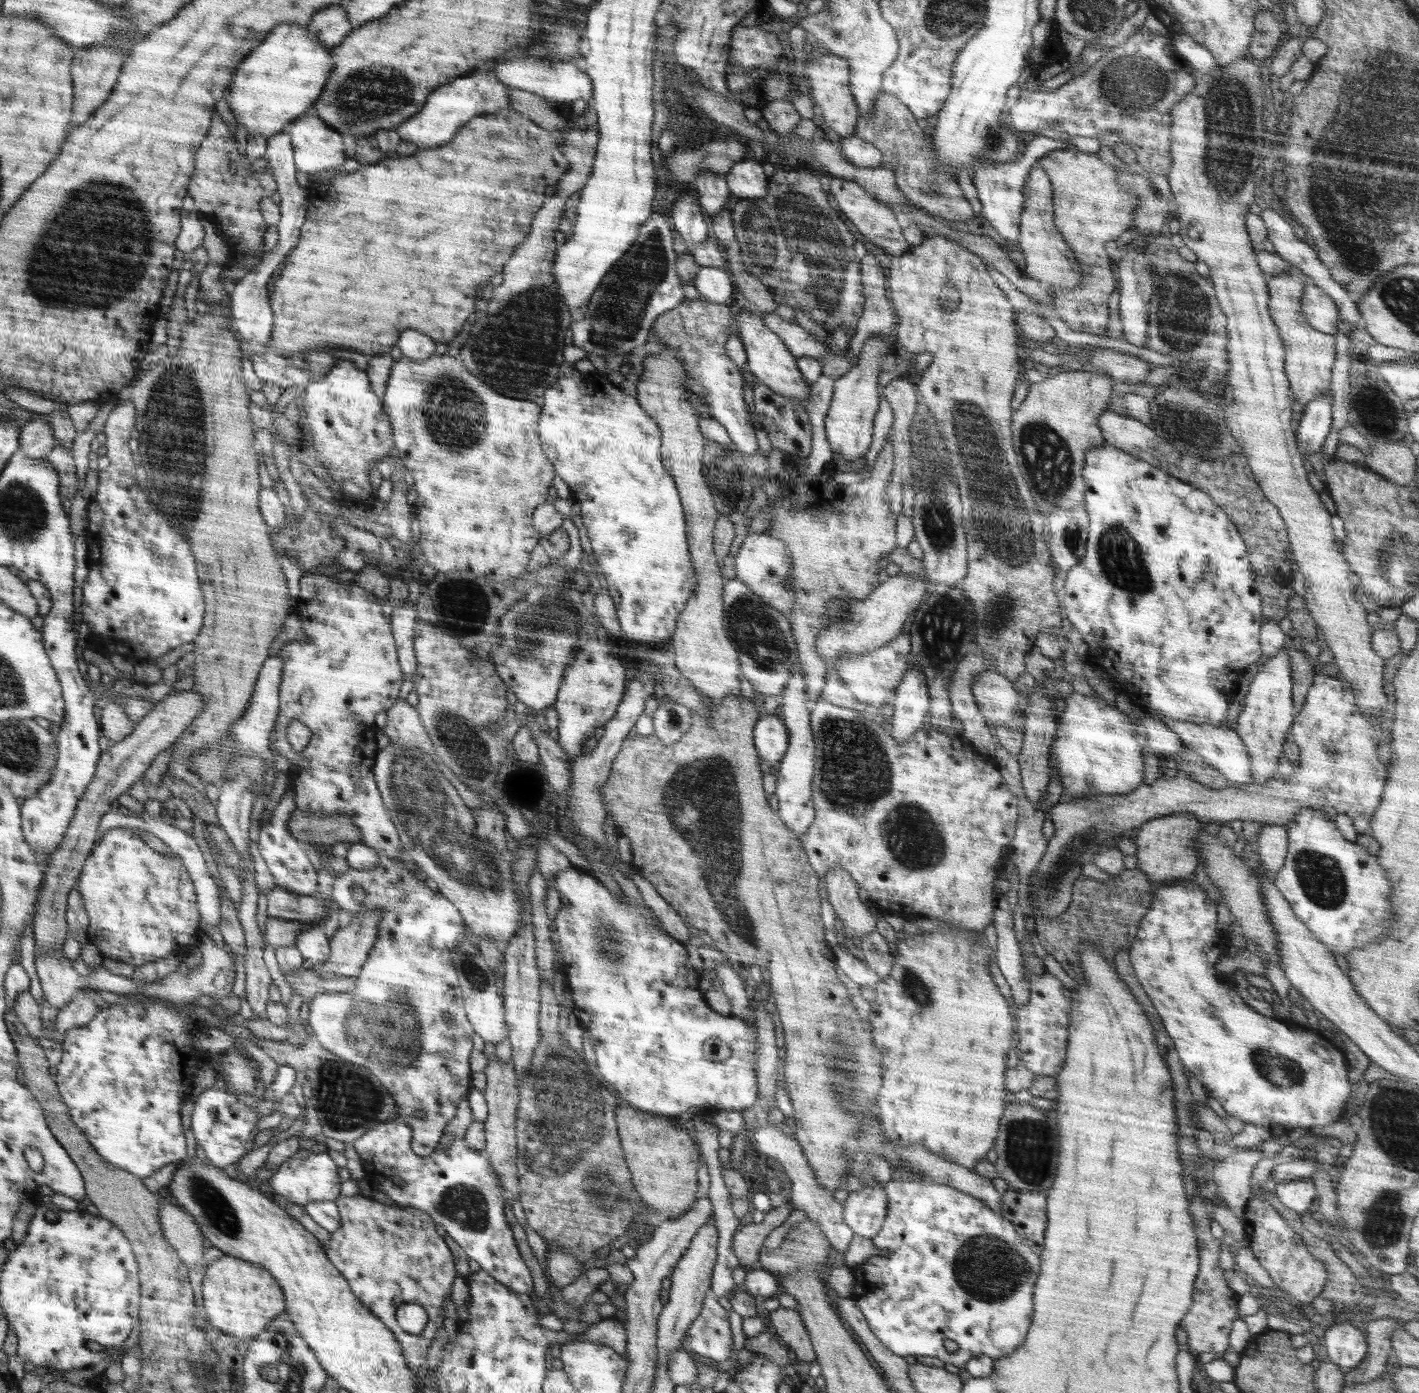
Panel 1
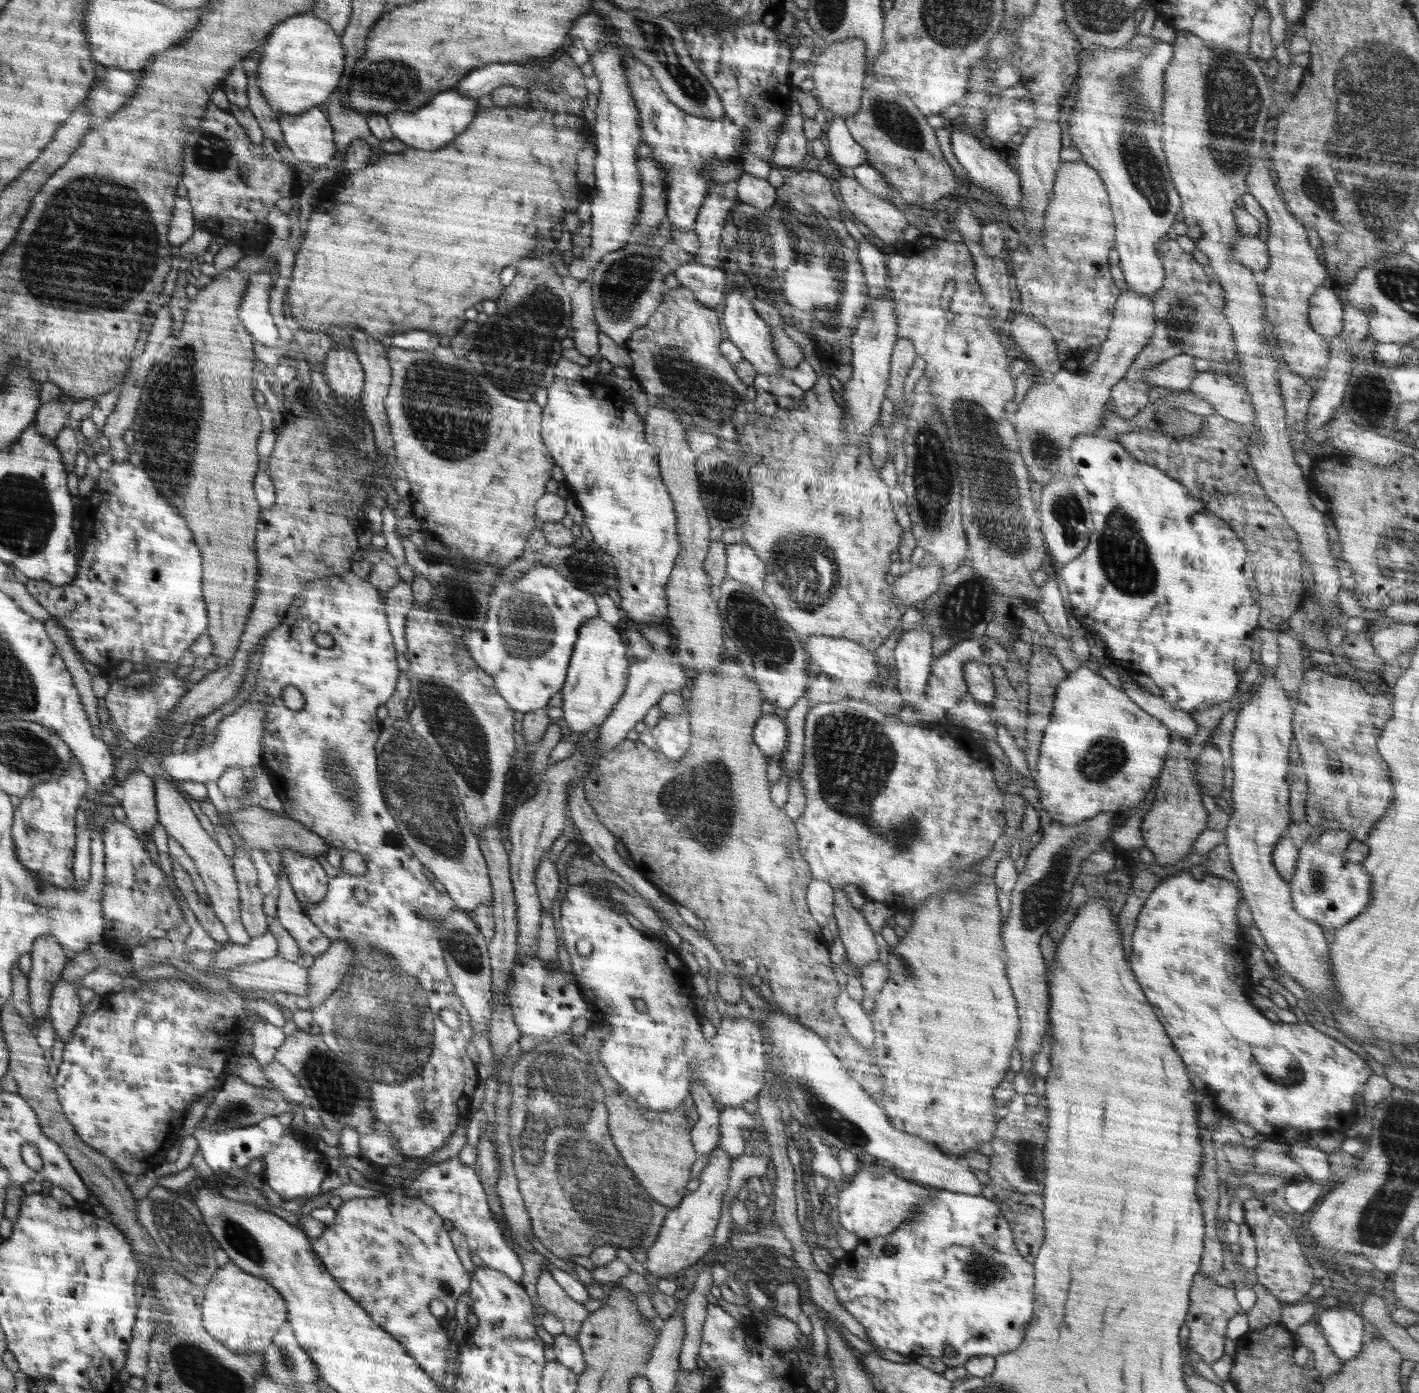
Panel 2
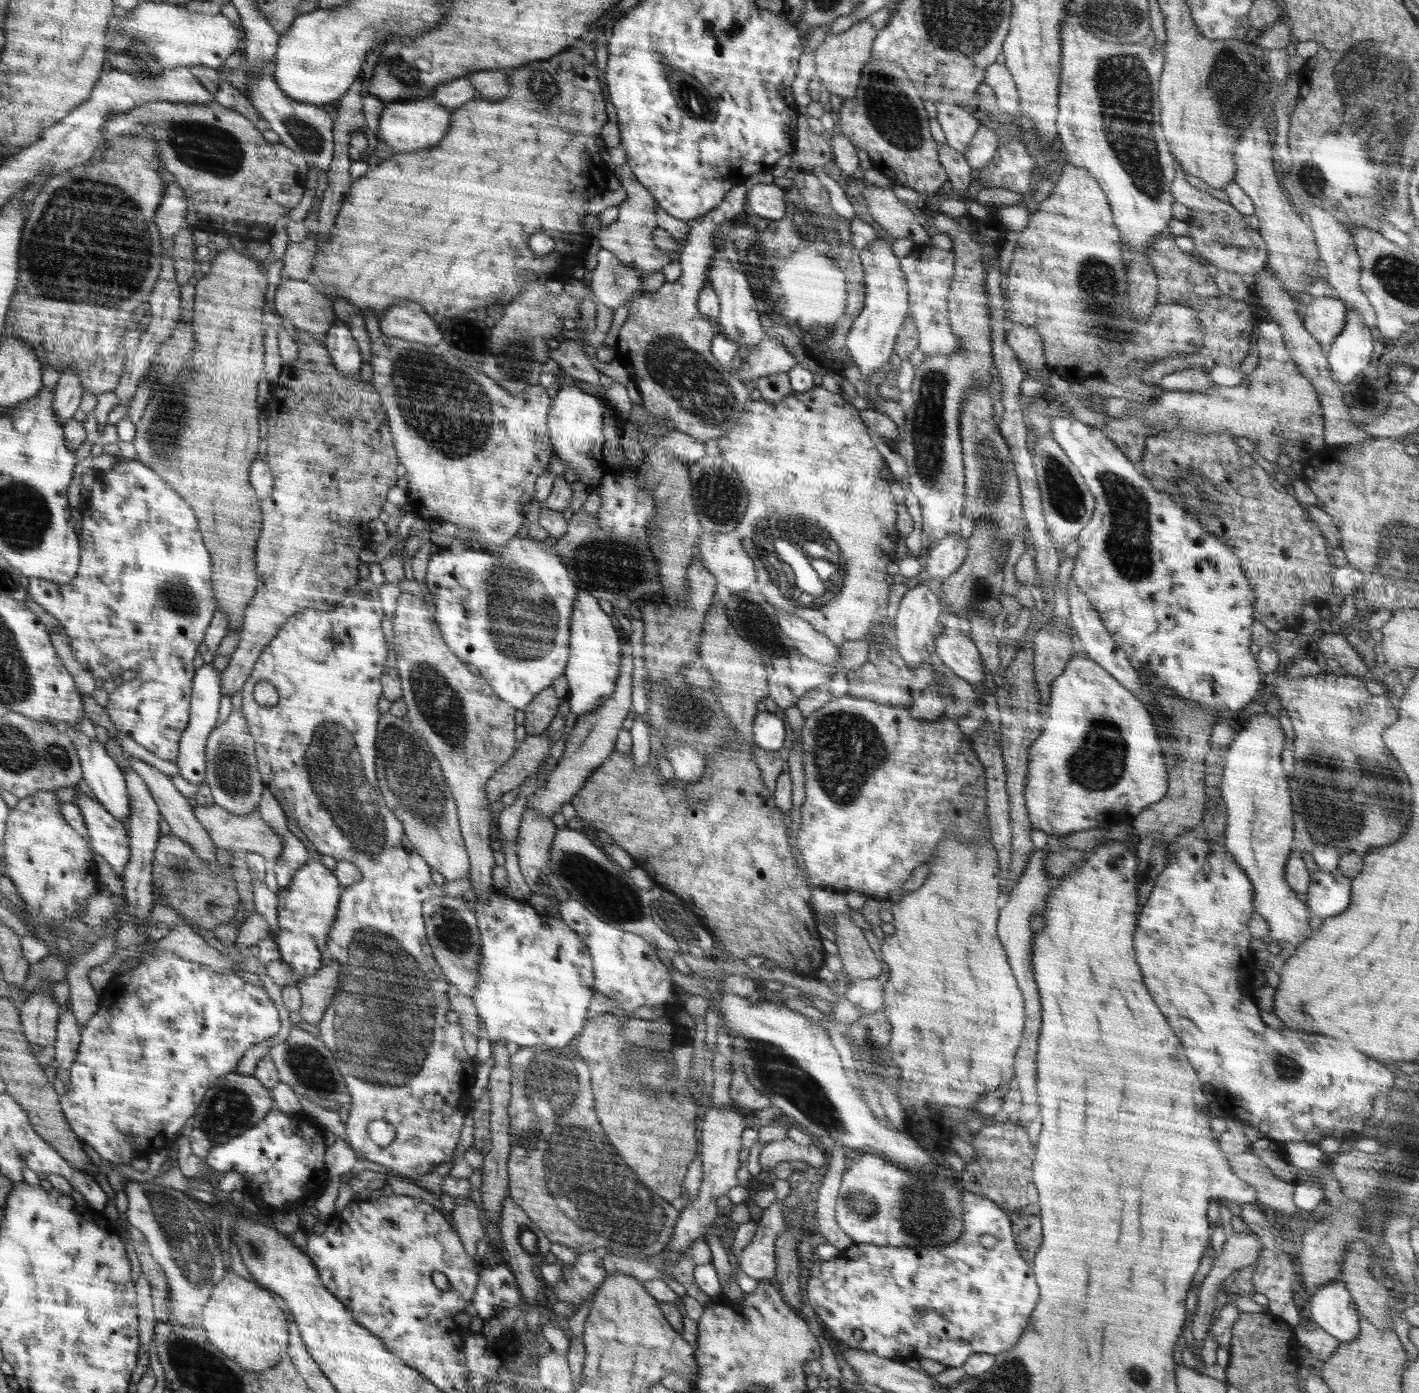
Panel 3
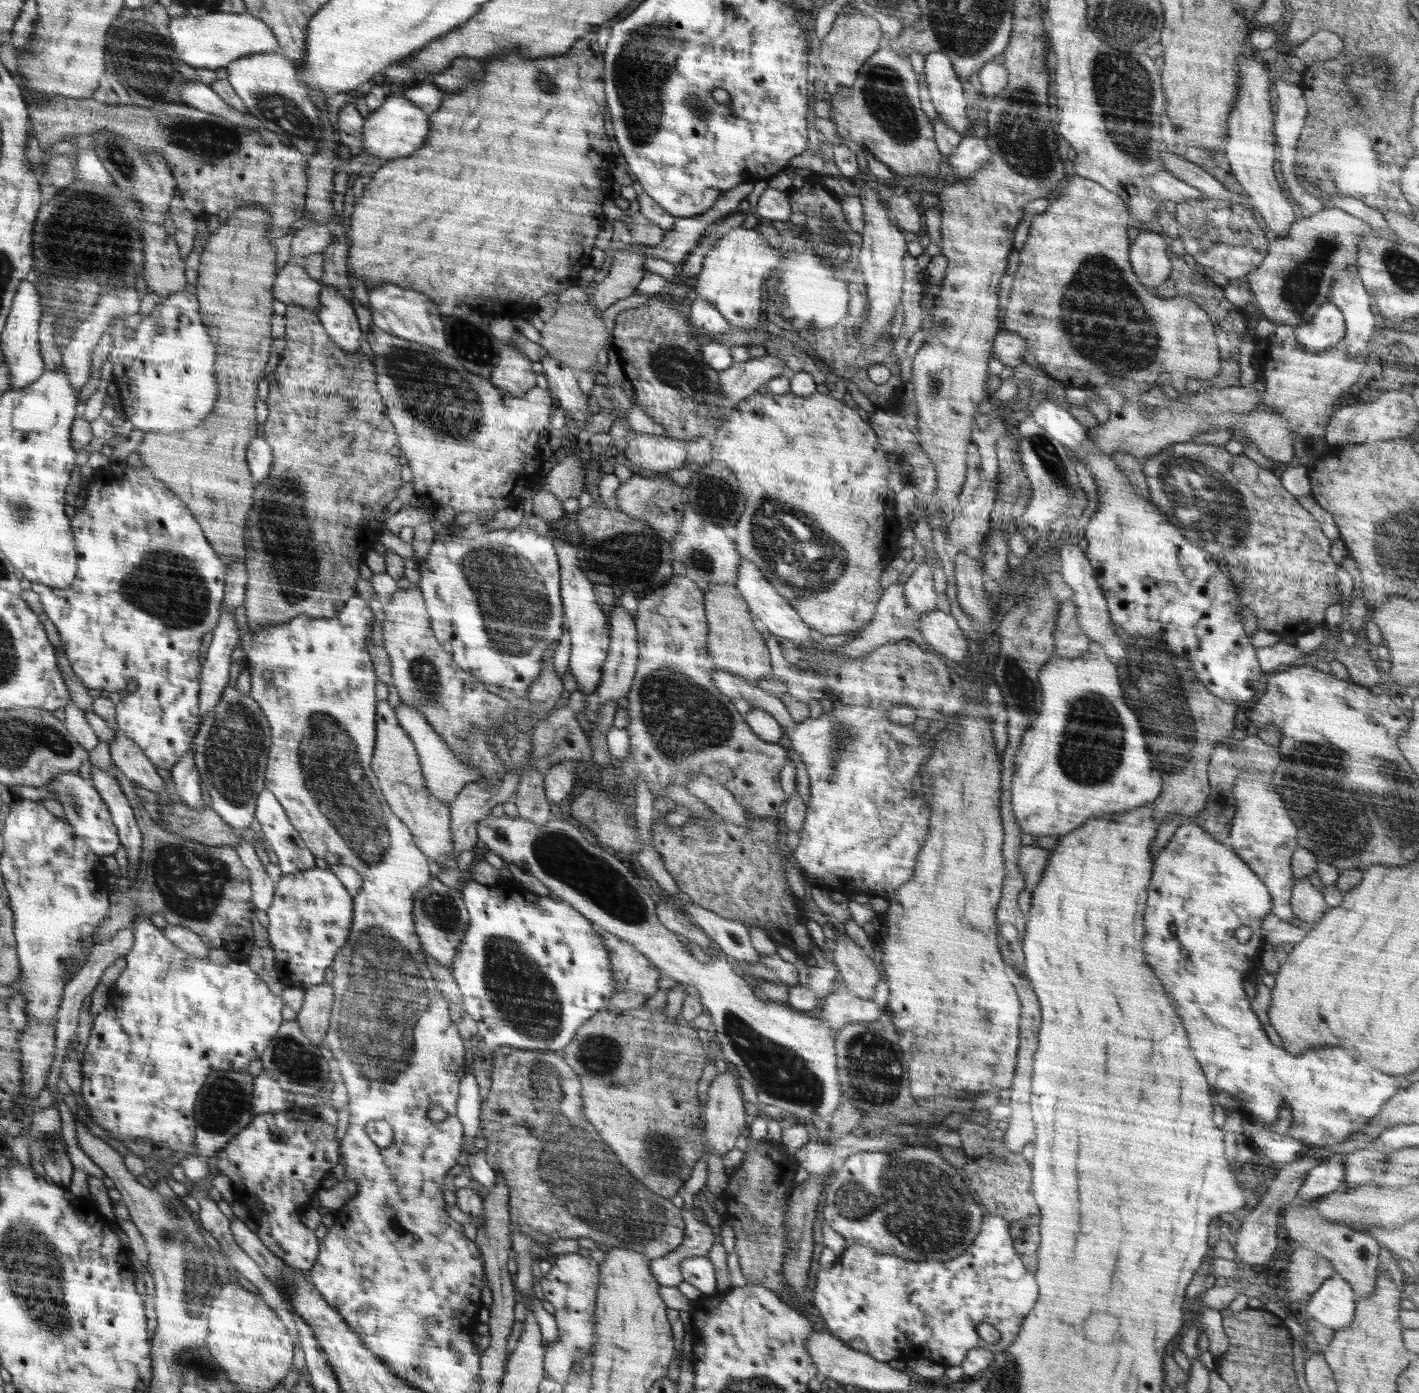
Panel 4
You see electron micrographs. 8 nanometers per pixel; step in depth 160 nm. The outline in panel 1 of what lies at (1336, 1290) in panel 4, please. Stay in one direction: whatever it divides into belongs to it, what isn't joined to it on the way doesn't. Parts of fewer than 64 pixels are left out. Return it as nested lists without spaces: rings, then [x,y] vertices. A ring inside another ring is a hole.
[[[1349,1320],[1332,1323],[1324,1332],[1324,1346],[1328,1358],[1343,1372],[1356,1368],[1367,1355],[1367,1339]]]

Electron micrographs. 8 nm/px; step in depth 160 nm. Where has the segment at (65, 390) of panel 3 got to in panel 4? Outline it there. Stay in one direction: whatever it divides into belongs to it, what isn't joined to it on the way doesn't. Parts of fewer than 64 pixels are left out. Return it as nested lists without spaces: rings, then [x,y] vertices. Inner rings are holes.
[[[119,284],[118,288],[104,292],[98,300],[98,304],[95,304],[93,307],[90,316],[84,319],[83,322],[75,328],[73,337],[61,350],[61,355],[63,356],[62,364],[64,365],[68,380],[71,380],[71,385],[78,392],[84,387],[84,384],[86,384],[90,376],[92,350],[96,348],[102,334],[109,328],[110,322],[114,322],[113,318],[119,314],[132,315],[138,313],[139,302],[138,292],[135,288],[132,288],[132,286],[122,287],[121,284]]]

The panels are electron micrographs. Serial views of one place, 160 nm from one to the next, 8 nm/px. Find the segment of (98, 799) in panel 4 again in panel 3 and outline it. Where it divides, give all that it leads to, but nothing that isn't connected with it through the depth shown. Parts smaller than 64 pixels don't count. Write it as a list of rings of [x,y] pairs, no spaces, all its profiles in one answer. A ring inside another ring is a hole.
[[[77,785],[74,788],[75,804],[82,813],[93,852],[105,858],[121,880],[124,879],[122,874],[130,856],[128,831],[96,798],[82,793]]]

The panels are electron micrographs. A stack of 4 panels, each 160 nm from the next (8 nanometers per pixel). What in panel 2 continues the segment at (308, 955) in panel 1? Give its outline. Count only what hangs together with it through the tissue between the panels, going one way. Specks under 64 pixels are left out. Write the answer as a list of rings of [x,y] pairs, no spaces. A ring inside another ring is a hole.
[[[282,865],[278,867],[275,892],[277,918],[294,937],[302,954],[312,955],[315,958],[323,955],[333,941],[300,908],[294,889]]]

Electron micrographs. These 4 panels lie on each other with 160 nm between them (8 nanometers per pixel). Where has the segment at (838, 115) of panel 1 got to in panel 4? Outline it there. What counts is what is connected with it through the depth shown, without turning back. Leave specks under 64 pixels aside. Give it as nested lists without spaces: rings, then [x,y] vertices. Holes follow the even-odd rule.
[[[858,12],[838,15],[830,32],[821,40],[820,60],[822,60],[826,75],[825,78],[835,79],[839,85],[849,87],[858,74],[858,69],[882,47],[882,31],[876,19]]]

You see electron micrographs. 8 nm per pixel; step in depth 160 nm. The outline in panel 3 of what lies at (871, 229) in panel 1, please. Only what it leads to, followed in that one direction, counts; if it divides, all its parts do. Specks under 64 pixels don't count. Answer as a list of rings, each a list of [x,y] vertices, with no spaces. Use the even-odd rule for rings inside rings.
[[[866,183],[860,195],[865,199],[874,221],[887,234],[896,238],[909,238],[919,245],[929,244],[931,237],[924,226],[920,225],[908,206],[897,199],[892,191]]]

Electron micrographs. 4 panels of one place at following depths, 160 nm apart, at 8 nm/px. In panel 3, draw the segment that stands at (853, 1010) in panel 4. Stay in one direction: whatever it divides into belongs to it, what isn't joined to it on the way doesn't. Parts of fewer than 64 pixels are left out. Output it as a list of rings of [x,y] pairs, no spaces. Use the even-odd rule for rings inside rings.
[[[877,978],[852,980],[843,998],[861,1008],[864,1014],[870,1014],[883,1008],[884,985]]]

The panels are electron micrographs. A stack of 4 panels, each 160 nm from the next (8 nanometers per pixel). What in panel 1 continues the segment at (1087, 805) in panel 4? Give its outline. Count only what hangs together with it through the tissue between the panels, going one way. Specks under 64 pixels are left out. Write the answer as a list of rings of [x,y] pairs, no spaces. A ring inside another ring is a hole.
[[[1074,691],[1066,699],[1066,707],[1059,716],[1059,724],[1051,750],[1054,752],[1054,764],[1060,775],[1060,782],[1066,796],[1072,800],[1091,798],[1097,795],[1128,794],[1136,790],[1144,782],[1144,748],[1152,748],[1160,757],[1175,755],[1182,751],[1185,744],[1181,738],[1170,730],[1162,721],[1157,721],[1150,715],[1135,721],[1120,712],[1117,707],[1108,706],[1096,693],[1093,696],[1082,696]]]

